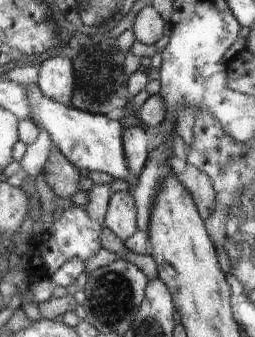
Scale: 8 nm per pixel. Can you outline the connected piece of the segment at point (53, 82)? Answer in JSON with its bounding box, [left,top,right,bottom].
[36,55,75,105]

